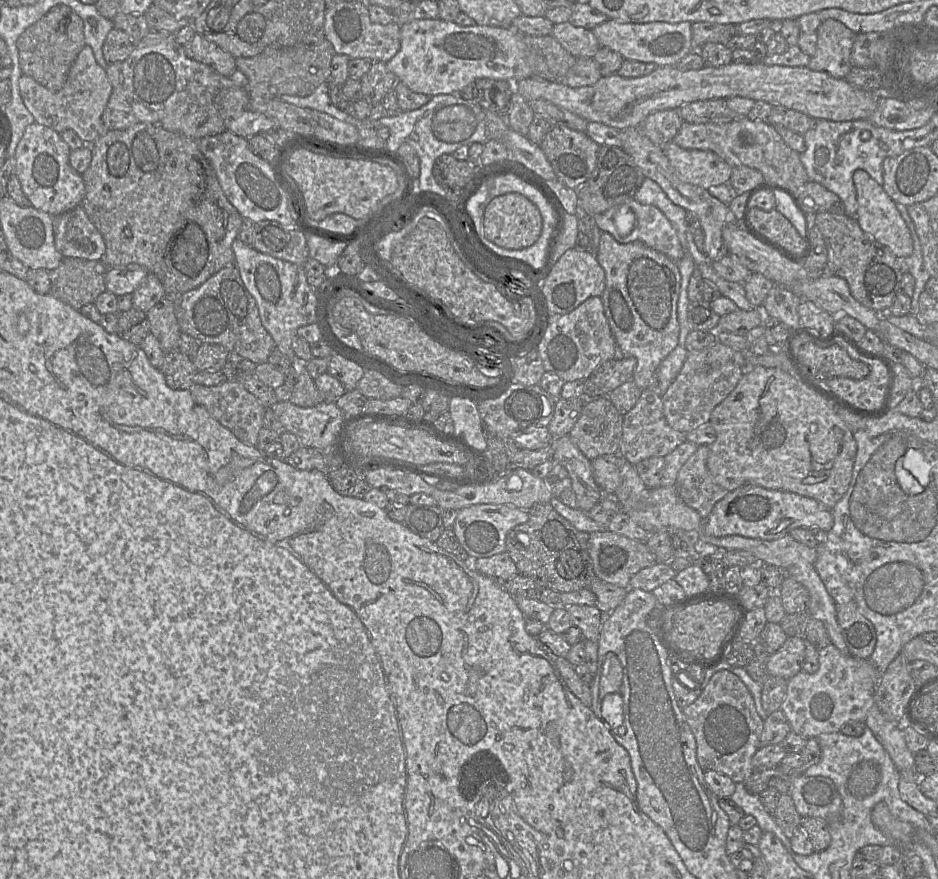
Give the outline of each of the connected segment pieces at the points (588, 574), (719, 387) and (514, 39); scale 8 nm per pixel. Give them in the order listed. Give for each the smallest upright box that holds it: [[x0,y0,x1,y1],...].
[[506,502,596,593],[661,341,745,433],[386,19,543,97]]

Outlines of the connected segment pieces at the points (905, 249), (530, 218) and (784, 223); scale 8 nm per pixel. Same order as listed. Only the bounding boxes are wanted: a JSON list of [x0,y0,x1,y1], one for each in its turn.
[[853,169,913,259],[483,193,542,250],[749,208,804,256]]

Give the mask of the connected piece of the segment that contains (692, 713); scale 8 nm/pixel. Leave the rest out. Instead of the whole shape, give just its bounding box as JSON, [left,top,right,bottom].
[682,670,764,783]

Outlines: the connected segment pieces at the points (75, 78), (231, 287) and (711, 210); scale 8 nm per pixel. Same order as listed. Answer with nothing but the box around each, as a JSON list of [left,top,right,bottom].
[[18,45,112,145],[174,264,275,364],[621,128,736,262]]

